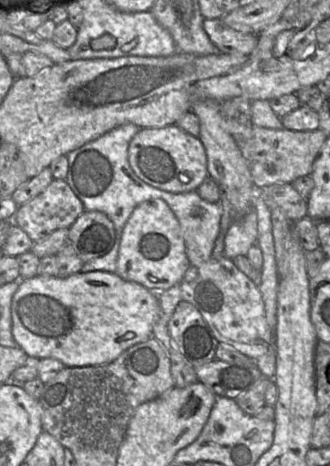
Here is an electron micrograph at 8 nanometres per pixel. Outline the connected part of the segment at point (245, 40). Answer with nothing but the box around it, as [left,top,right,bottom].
[203,19,257,55]

